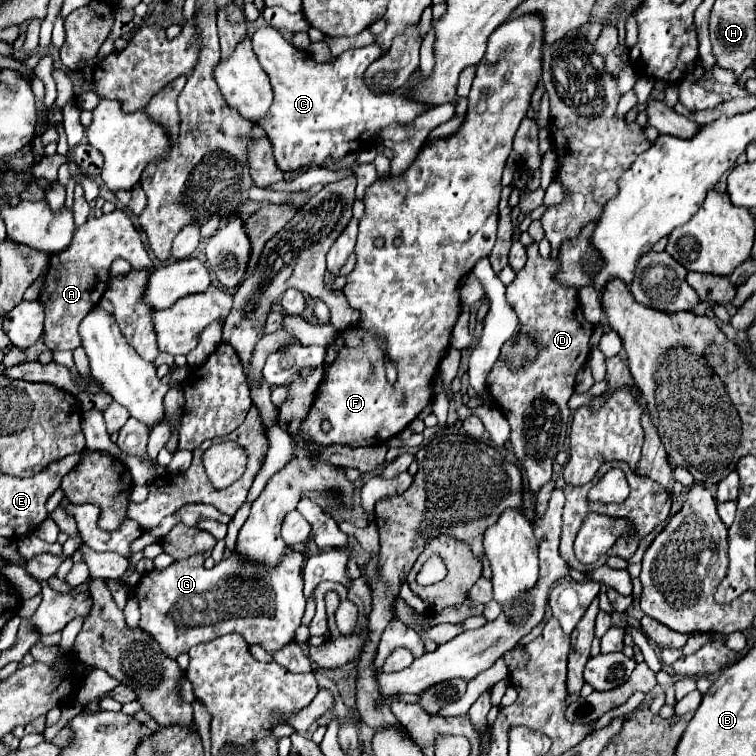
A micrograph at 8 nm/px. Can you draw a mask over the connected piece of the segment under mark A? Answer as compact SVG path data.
M119 209L109 215L101 215L99 219L89 217L83 227L75 229L71 245L61 253L51 255L51 269L47 273L45 287L39 297L45 307L45 345L51 351L73 351L81 345L77 333L79 321L91 311L91 307L99 303L109 281L109 265L115 259L127 259L133 269L153 267L131 217Z

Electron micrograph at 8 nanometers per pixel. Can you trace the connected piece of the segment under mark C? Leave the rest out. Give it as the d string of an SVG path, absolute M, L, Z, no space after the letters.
M269 25L259 27L253 33L251 43L253 53L259 57L261 67L271 79L275 95L267 117L259 121L259 125L267 131L275 161L283 171L299 169L303 165L325 167L329 159L337 161L347 153L357 153L361 145L371 145L389 125L411 125L427 111L425 103L411 99L407 93L421 79L419 69L413 71L403 87L391 91L389 97L371 93L365 82L359 79L371 61L383 57L379 43L349 49L327 63L317 63L307 55L307 51L291 47L283 35Z

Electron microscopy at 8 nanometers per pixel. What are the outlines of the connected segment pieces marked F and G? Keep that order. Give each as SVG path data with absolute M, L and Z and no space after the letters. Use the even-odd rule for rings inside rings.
M525 13L497 27L487 39L487 53L483 61L477 65L475 81L469 93L469 109L461 129L453 137L425 145L403 177L377 179L367 189L363 199L365 215L359 223L355 247L357 265L347 275L347 285L343 287L343 293L349 299L351 307L361 311L361 321L355 329L339 331L331 347L327 347L325 377L303 423L303 433L317 445L381 445L387 439L399 435L419 415L419 411L427 403L431 403L431 381L437 373L439 361L445 357L453 325L461 311L457 285L475 267L479 259L491 253L495 245L499 217L497 205L501 195L499 183L505 169L505 161L513 151L515 131L521 119L525 117L531 103L531 95L541 79L543 35L545 29L539 13ZM503 47L511 47L511 53L505 61L501 57ZM373 235L385 239L385 245L381 249L373 245ZM395 237L403 239L399 247L393 245ZM379 337L385 339L387 355L397 363L399 377L393 385L385 379L385 351L379 347ZM403 397L407 399L405 403L401 403Z
M197 553L187 559L173 561L163 571L151 571L141 577L135 593L139 599L141 609L141 621L139 627L151 633L163 653L167 657L175 659L181 653L187 653L193 645L199 645L203 641L211 641L225 633L241 633L249 645L259 643L267 653L281 651L287 643L293 641L297 627L301 625L301 617L305 613L305 597L303 597L303 579L301 579L301 553L287 553L283 557L283 565L275 573L251 573L247 565L239 565L239 559L235 555L219 561L213 569L203 567L203 555Z

